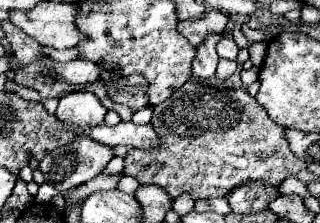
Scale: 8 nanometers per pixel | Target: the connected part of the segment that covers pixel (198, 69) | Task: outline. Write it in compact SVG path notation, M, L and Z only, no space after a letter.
M210 33L210 35L200 43L200 47L196 47L198 53L196 53L196 59L194 59L194 63L192 63L192 75L194 75L196 79L206 81L206 79L214 77L216 65L218 65L218 61L220 61L220 57L218 57L218 53L216 53L216 43L218 43L220 39L224 39L224 37L228 37L228 35L226 35L226 33Z

